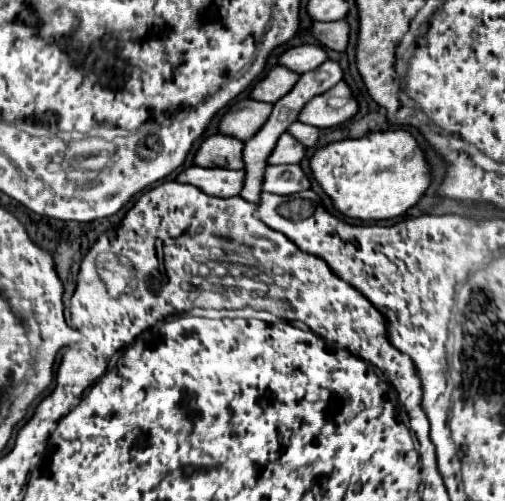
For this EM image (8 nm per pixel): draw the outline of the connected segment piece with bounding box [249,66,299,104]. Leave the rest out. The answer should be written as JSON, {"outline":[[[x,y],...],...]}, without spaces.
{"outline":[[[275,66],[275,68],[267,70],[265,78],[261,78],[257,84],[253,84],[249,98],[273,104],[275,100],[279,100],[279,96],[283,96],[291,90],[291,84],[295,84],[295,80],[299,80],[299,74],[295,74],[287,68]]]}

